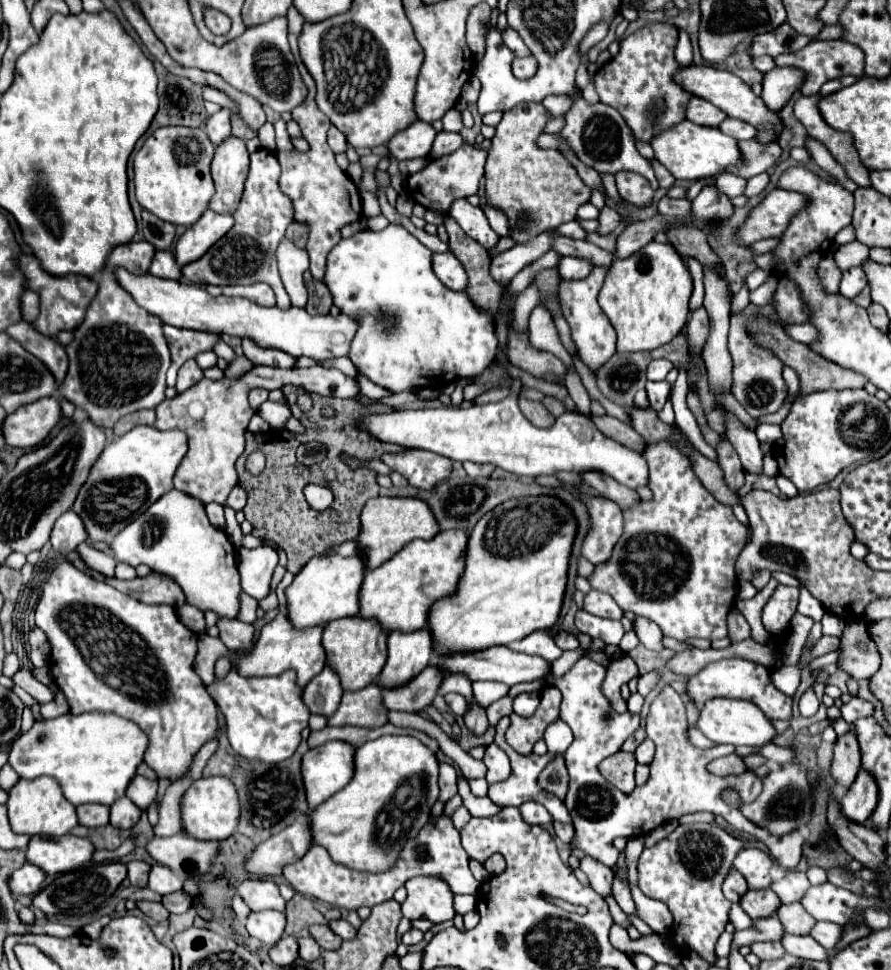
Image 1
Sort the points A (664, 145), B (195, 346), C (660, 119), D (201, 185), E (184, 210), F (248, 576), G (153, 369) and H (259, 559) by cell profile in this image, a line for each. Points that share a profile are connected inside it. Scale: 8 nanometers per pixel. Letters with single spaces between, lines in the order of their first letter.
A
B
C
D E
F H
G

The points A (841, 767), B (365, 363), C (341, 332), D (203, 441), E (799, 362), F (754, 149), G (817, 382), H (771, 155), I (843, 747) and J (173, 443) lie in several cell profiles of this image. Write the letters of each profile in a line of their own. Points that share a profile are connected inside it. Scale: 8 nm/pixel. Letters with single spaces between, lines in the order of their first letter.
A I
B
C
D
E G
F H
J

